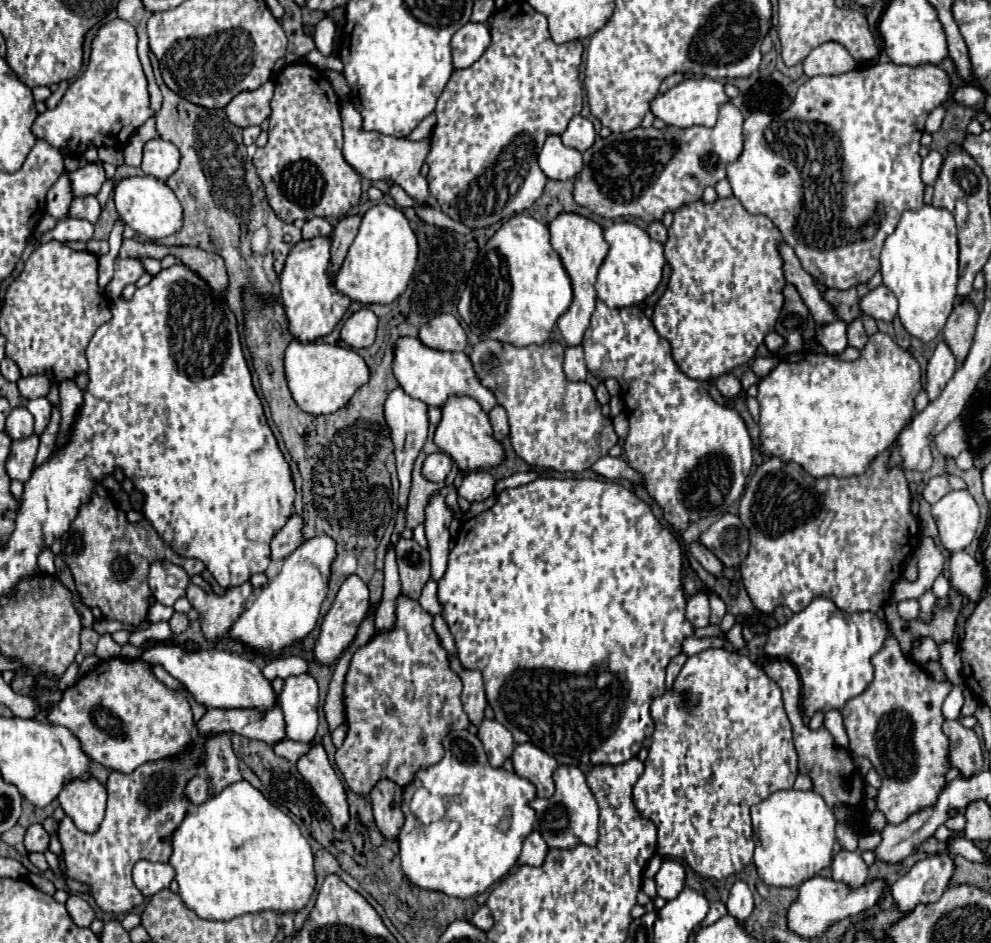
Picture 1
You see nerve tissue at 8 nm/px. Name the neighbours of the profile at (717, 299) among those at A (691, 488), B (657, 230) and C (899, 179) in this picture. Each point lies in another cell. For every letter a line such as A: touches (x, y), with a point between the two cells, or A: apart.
A: touches (672, 355)
B: touches (667, 235)
C: touches (759, 213)

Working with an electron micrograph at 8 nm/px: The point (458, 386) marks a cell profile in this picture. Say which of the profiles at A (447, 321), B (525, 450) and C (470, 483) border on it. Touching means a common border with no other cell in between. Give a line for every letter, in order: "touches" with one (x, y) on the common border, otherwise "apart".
A: touches (439, 350)
B: touches (480, 379)
C: apart

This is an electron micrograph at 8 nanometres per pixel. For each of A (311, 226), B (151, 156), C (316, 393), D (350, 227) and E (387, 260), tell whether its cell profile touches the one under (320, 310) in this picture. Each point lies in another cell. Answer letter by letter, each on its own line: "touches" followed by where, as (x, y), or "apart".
A: touches (316, 236)
B: apart
C: touches (305, 342)
D: touches (329, 260)
E: touches (341, 292)

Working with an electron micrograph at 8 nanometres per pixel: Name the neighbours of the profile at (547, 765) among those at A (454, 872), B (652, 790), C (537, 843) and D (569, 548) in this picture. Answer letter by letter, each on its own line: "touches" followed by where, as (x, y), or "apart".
A: touches (526, 780)
B: apart
C: apart
D: touches (536, 745)

